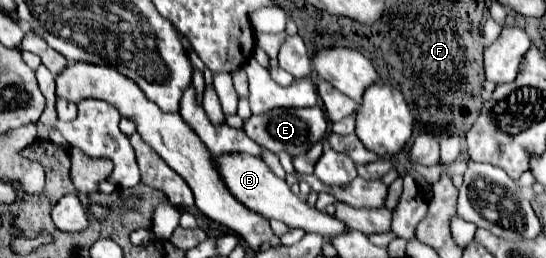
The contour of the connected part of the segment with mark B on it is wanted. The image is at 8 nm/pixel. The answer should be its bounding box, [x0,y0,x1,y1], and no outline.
[213,154,347,238]

